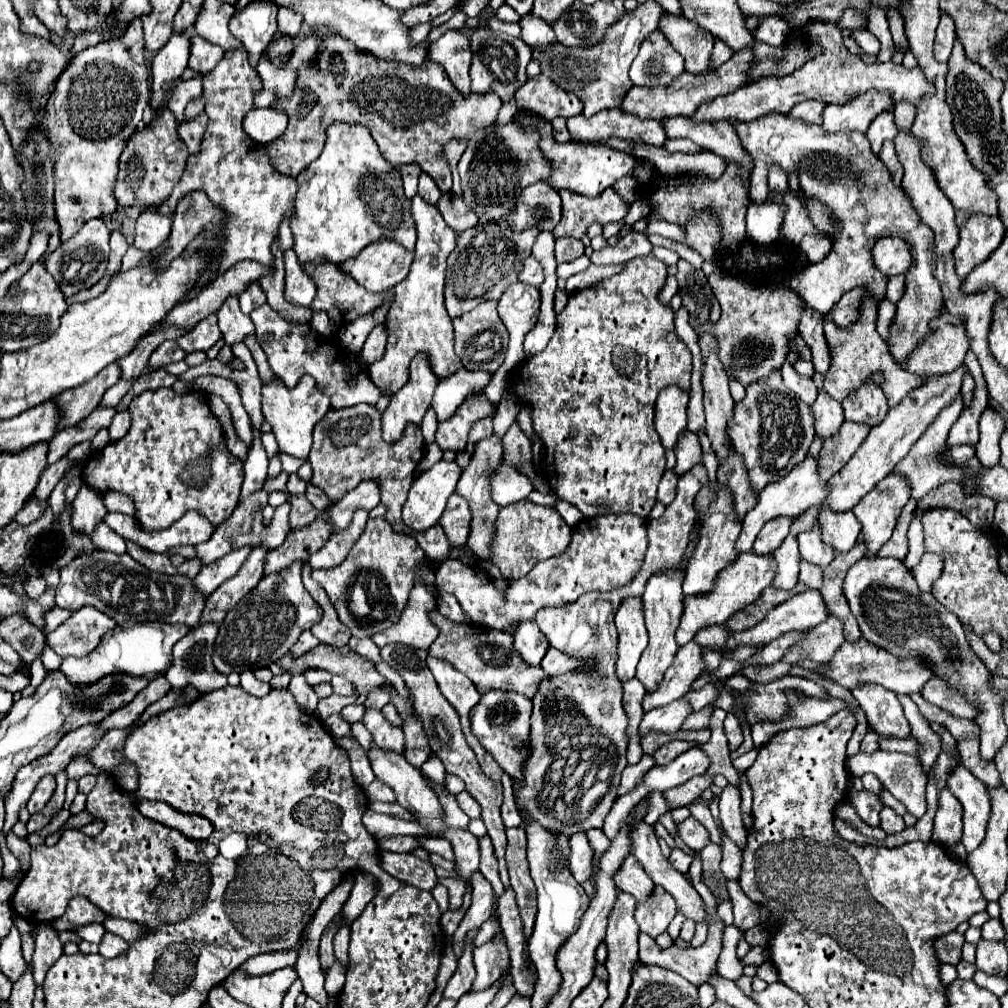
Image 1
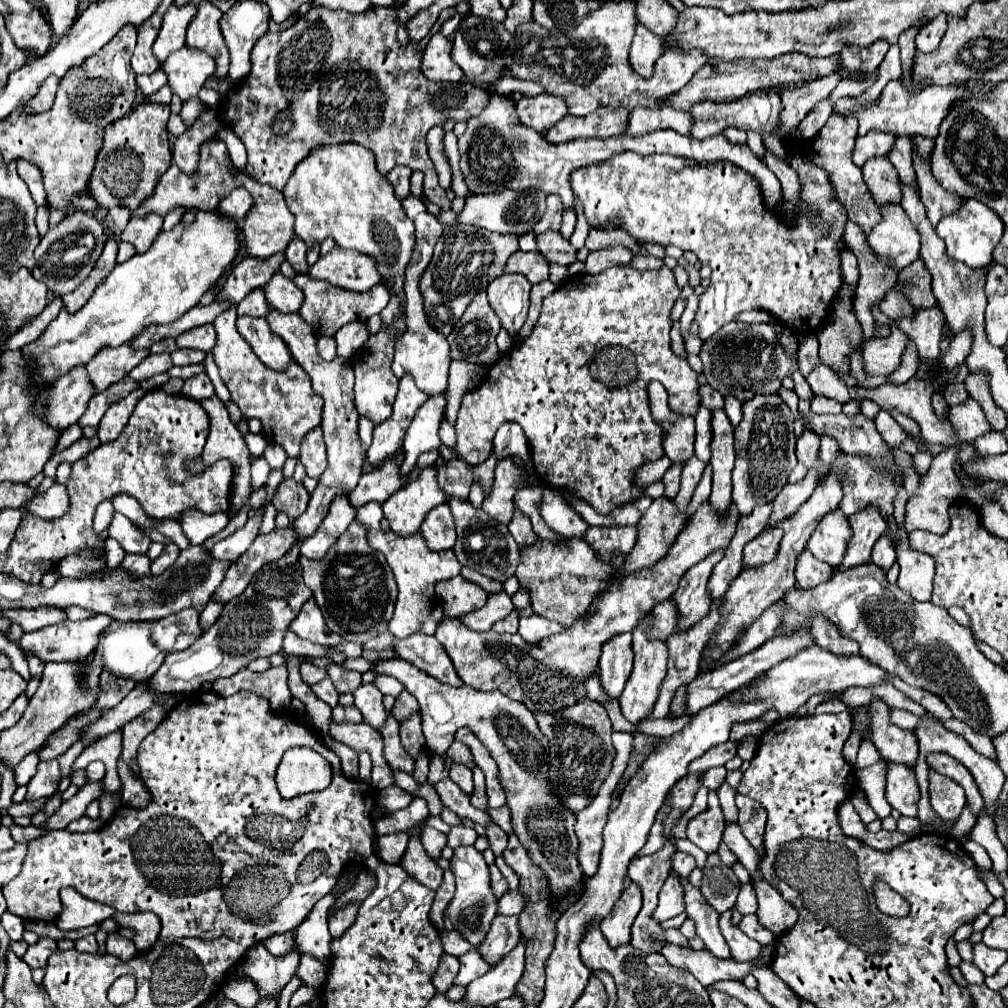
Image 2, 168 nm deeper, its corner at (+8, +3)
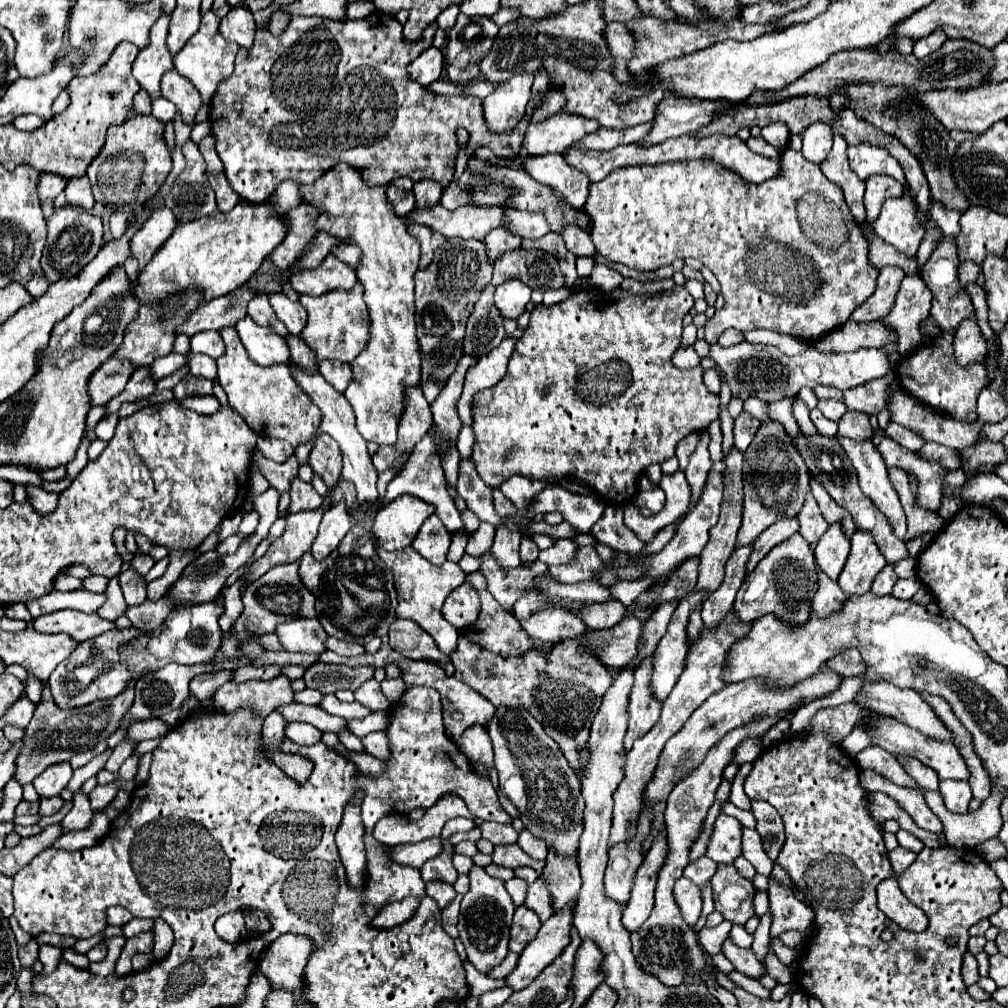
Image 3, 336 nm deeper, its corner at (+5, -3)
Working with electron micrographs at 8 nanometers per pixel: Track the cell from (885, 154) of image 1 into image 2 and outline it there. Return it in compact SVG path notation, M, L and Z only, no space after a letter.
M887 158L867 160L863 166L863 180L879 206L891 202L899 204L899 176Z

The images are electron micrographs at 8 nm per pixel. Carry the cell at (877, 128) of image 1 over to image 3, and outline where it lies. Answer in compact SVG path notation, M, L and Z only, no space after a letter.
M860 142L856 146L848 146L850 168L858 174L858 178L866 180L870 174L888 174L906 186L906 178L898 160L884 150L882 146L874 146L868 142Z

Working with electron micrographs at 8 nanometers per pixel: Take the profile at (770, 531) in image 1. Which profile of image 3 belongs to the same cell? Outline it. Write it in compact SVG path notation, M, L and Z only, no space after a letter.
M794 534L794 538L774 546L774 550L770 550L770 554L766 554L766 558L762 558L762 562L744 578L734 600L734 610L744 622L754 622L768 612L778 614L778 618L784 618L786 622L804 622L812 610L810 602L814 590L818 590L816 580L812 548L800 534Z

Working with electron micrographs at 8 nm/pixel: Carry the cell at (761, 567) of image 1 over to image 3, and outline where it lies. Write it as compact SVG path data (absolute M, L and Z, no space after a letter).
M636 616L624 618L612 630L590 632L590 644L606 666L612 666L612 670L620 670L638 656L644 624L646 622Z

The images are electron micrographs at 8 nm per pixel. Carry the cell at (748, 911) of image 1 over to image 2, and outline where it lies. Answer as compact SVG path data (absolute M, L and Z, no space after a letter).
M741 884L741 892L739 892L739 896L737 896L735 908L737 908L741 914L753 914L753 912L757 912L757 900L755 900L753 884Z

